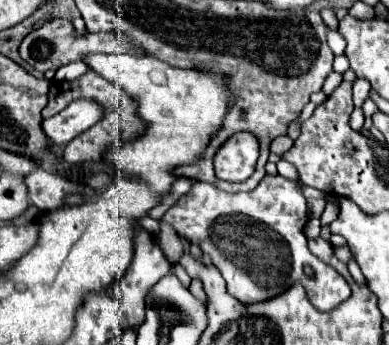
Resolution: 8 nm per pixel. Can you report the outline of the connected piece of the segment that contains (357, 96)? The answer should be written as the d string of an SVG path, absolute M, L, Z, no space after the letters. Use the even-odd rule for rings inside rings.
M355 80L355 84L353 84L353 102L355 102L357 108L363 106L363 102L369 96L369 90L371 90L371 84L367 80Z

